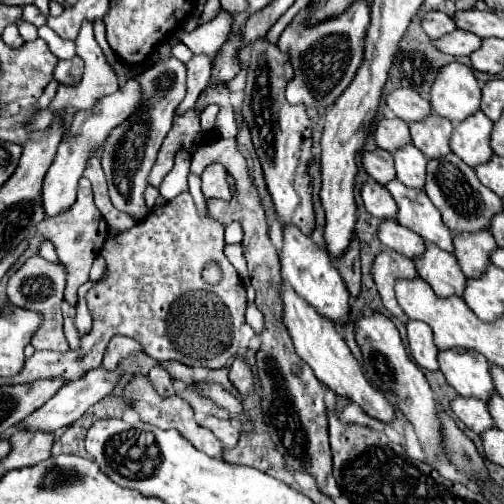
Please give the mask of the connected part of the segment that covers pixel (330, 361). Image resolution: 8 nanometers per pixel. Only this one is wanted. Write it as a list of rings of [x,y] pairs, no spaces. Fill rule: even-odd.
[[[279,283],[279,295],[283,303],[283,323],[293,339],[297,355],[313,369],[315,377],[325,383],[329,389],[333,389],[337,395],[343,395],[347,399],[353,399],[367,415],[379,419],[379,421],[391,421],[395,417],[391,403],[383,397],[381,391],[371,387],[371,383],[363,377],[363,371],[357,363],[357,359],[351,355],[347,343],[337,333],[333,323],[329,319],[323,319],[323,315],[317,313],[305,299],[297,295],[293,287],[287,287],[285,283]]]

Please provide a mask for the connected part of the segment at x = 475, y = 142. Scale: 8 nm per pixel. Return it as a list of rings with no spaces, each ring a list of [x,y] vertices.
[[[477,111],[473,119],[465,119],[465,123],[455,125],[451,135],[451,151],[471,167],[483,165],[495,155],[491,149],[491,131],[493,121],[485,117],[483,111]]]

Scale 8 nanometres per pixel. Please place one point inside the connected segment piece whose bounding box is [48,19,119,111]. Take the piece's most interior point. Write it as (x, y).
(98, 80)

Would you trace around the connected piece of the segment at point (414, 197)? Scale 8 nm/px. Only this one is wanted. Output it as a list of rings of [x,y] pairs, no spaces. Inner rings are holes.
[[[397,179],[391,181],[387,189],[399,205],[397,221],[403,227],[421,235],[427,243],[433,243],[443,251],[453,253],[453,233],[445,227],[437,207],[429,201],[425,191],[413,191]]]

